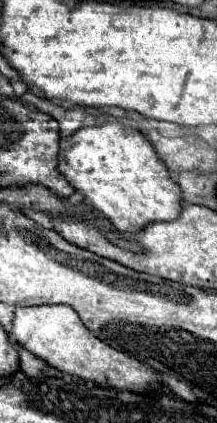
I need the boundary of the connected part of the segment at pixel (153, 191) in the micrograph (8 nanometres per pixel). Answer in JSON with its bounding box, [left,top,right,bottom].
[59,122,181,232]

